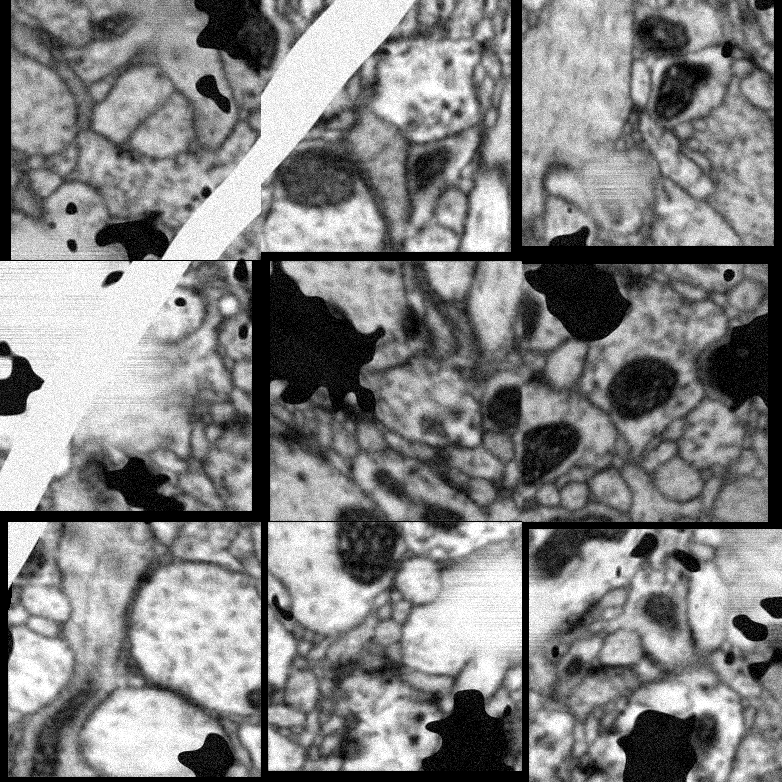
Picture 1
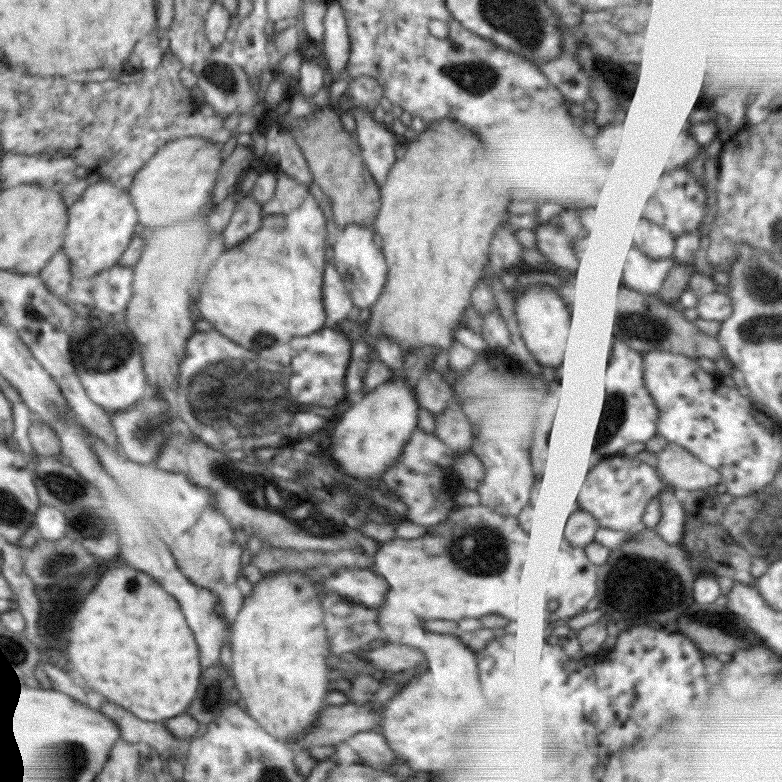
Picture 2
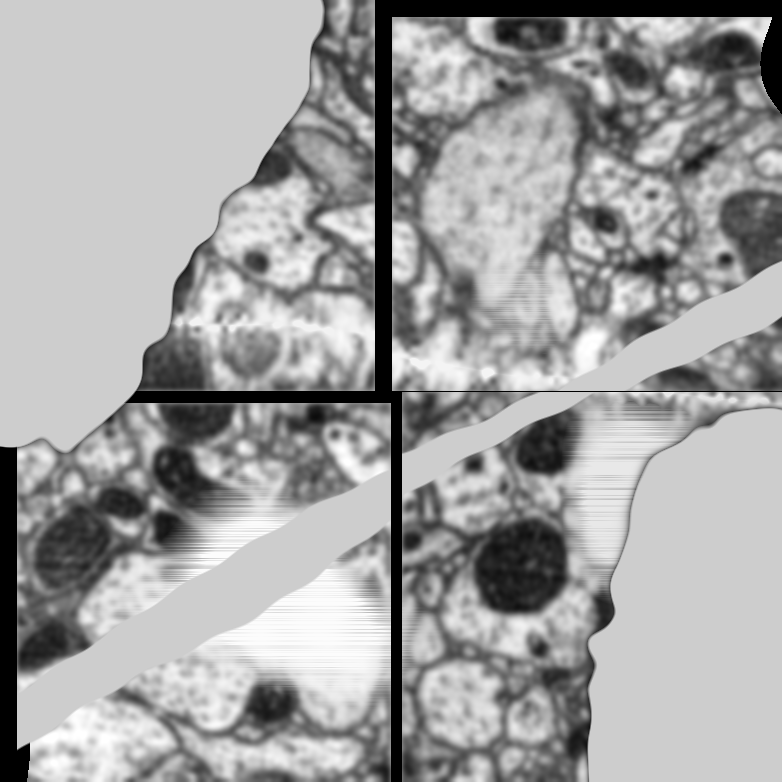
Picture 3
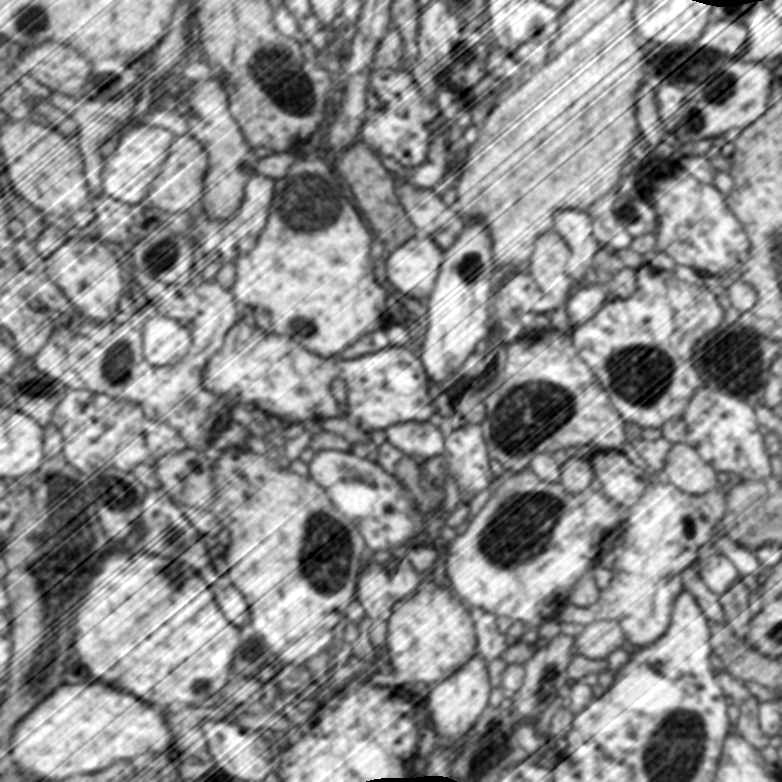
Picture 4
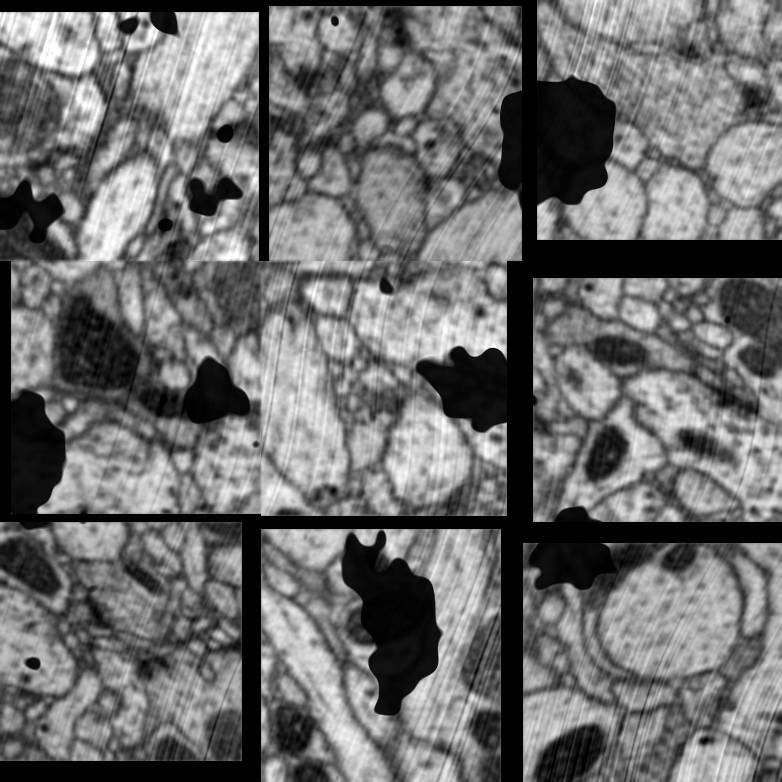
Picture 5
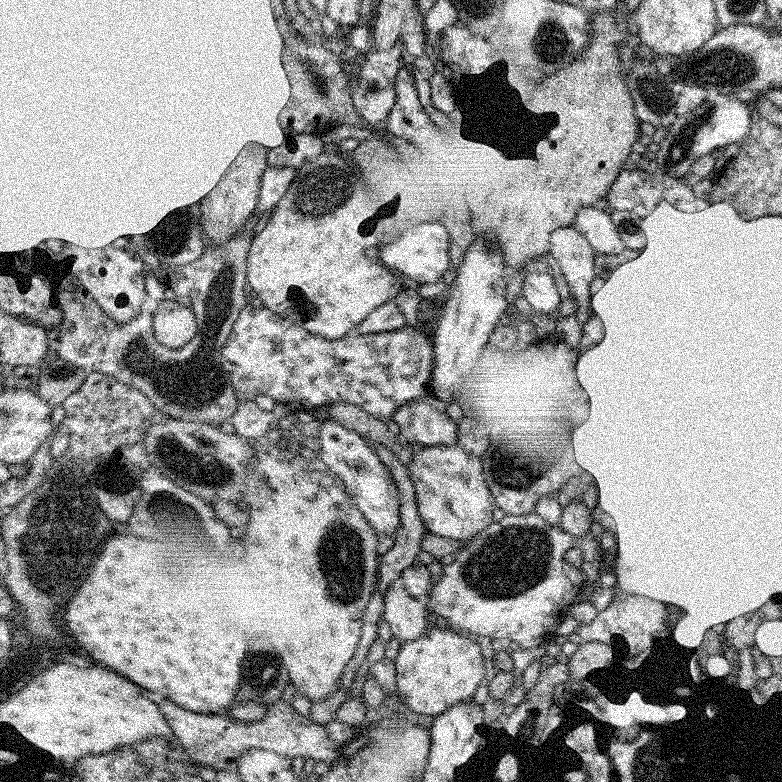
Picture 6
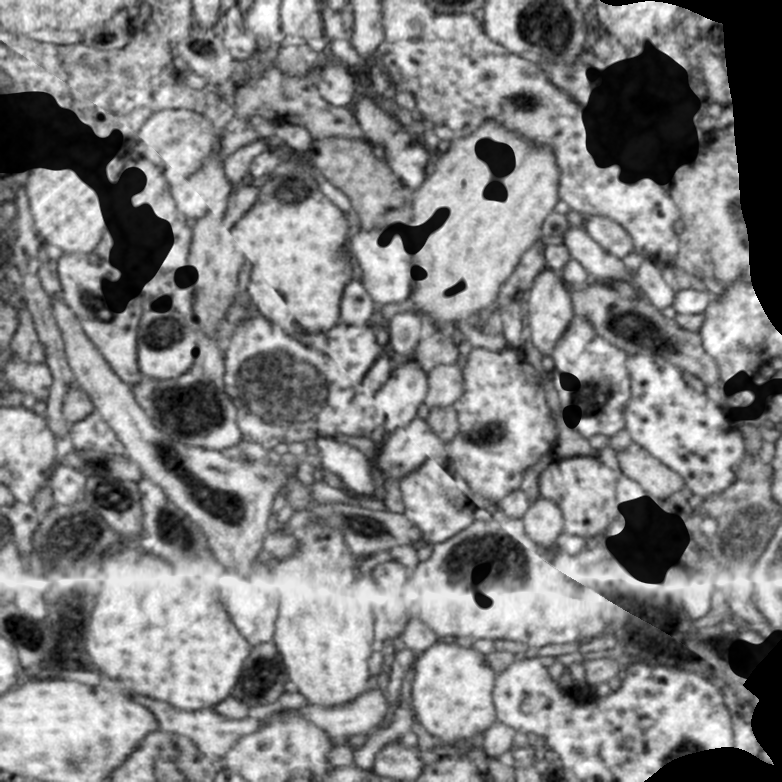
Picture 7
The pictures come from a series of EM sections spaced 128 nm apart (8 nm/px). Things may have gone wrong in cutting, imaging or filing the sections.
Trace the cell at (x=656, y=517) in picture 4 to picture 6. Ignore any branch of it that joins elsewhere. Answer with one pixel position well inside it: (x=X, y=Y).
(x=636, y=619)

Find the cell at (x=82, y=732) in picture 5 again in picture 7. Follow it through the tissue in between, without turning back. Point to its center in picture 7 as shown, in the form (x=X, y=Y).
(x=608, y=234)

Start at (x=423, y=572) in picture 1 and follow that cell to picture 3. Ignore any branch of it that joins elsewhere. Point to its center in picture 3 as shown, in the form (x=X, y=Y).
(x=427, y=646)

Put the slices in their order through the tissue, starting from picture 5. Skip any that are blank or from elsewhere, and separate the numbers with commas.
5, 2, 7, 3, 6, 4, 1

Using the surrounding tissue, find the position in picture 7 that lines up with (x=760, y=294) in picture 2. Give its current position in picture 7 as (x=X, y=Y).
(x=727, y=289)

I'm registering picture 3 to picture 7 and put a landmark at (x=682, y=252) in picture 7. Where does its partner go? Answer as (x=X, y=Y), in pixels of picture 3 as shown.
(x=676, y=245)

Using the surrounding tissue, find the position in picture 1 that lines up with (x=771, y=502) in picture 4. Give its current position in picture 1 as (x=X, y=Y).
(x=753, y=505)

